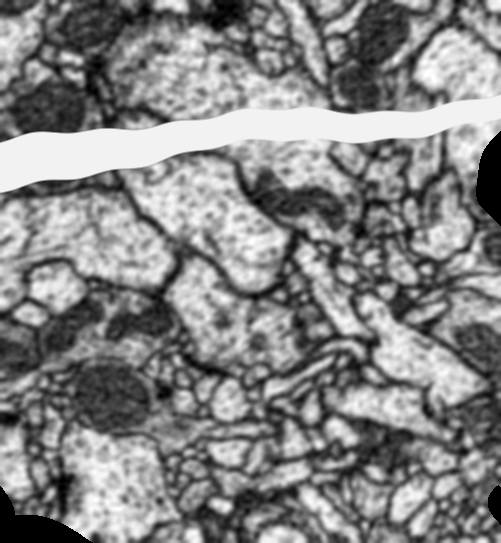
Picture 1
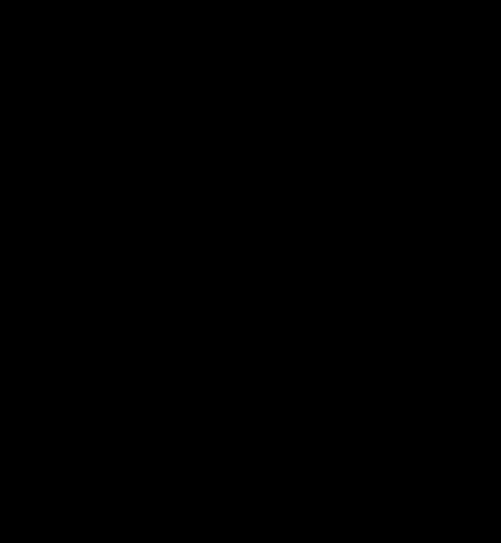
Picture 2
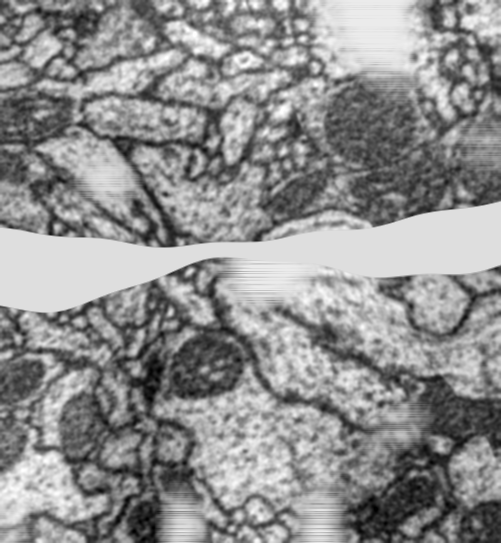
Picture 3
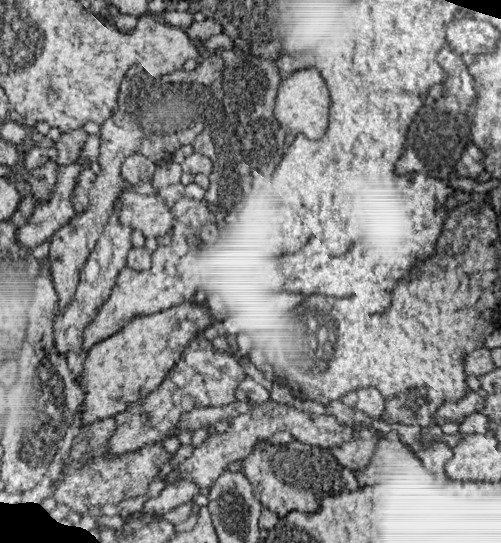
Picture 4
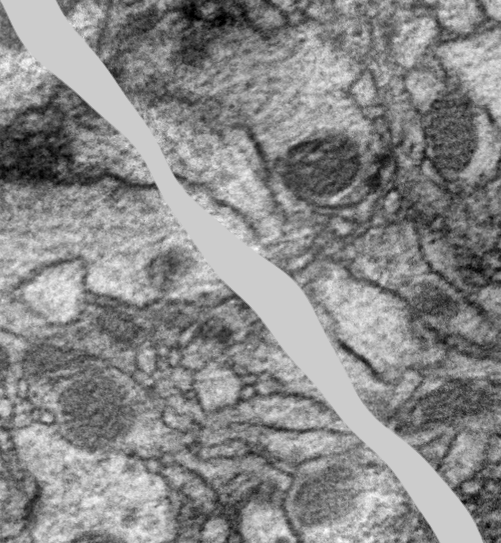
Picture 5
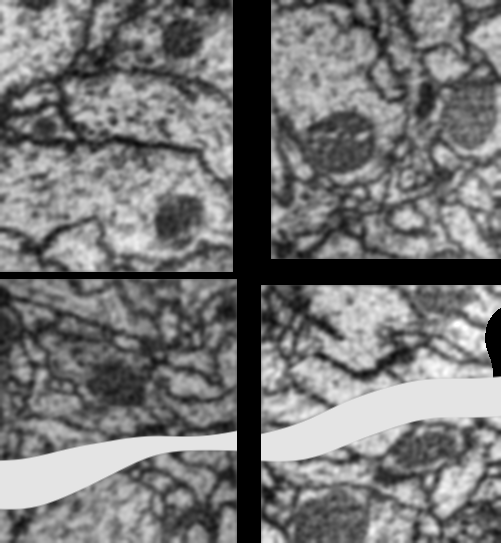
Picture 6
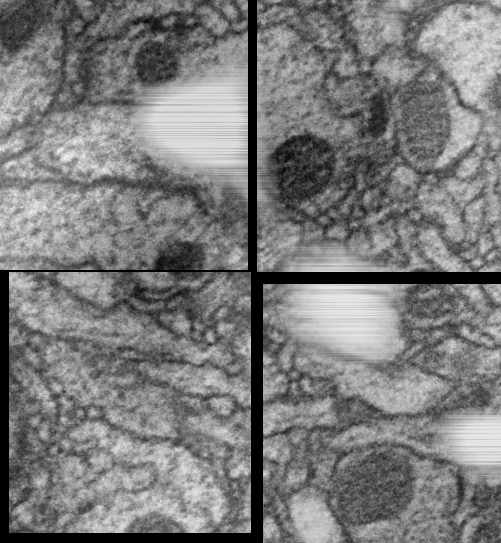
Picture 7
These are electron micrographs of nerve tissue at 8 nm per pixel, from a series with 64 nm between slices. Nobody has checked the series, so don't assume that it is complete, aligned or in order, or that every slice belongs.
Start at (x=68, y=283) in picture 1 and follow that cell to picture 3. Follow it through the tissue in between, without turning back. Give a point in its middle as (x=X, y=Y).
(x=435, y=302)

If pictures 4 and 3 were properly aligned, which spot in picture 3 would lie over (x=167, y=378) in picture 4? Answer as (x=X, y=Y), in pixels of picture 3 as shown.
(x=105, y=216)

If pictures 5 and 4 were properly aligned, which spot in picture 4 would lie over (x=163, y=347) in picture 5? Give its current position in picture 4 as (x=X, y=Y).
(x=208, y=182)

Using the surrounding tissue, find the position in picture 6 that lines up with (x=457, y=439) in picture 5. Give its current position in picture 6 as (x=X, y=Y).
(x=439, y=482)

